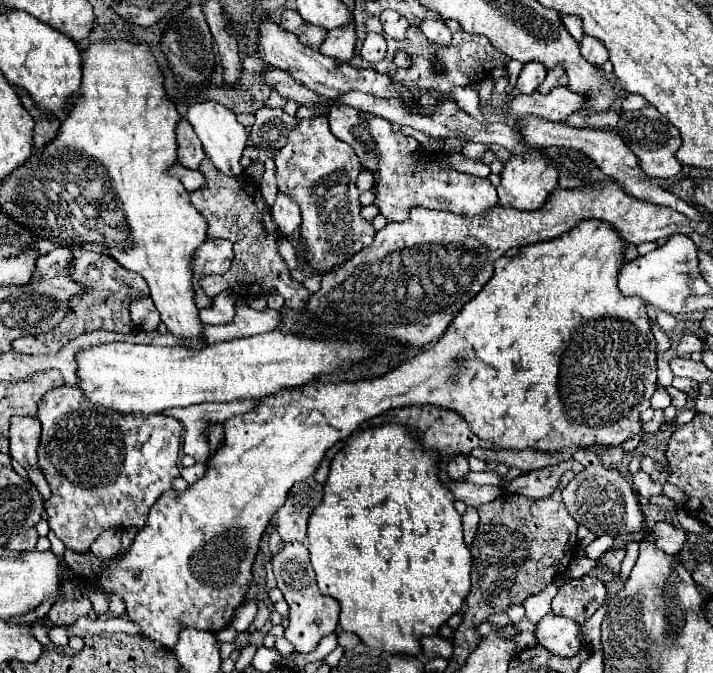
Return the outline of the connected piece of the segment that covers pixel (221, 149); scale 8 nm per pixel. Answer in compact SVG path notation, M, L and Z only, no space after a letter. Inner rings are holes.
M206 100L206 102L190 102L188 104L188 112L186 112L186 120L194 126L198 138L202 140L202 148L206 152L206 156L210 158L210 162L222 172L222 174L228 174L228 176L242 176L244 168L240 164L240 158L242 158L242 152L246 148L246 130L244 126L236 120L236 114L218 104L218 102L212 102L212 100Z

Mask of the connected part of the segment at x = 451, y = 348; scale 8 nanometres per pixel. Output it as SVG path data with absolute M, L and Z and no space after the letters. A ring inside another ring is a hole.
M582 220L570 232L566 232L558 238L538 242L532 246L522 246L520 252L512 258L506 258L506 256L498 258L494 264L494 276L490 278L490 282L482 288L482 292L478 292L478 296L474 296L460 310L460 316L452 320L446 334L436 344L422 350L422 354L404 362L402 366L394 368L392 372L388 372L380 378L374 378L374 380L358 380L358 382L336 382L336 384L332 384L328 380L316 380L316 382L310 382L306 388L286 390L286 392L280 392L278 396L270 396L266 400L260 400L260 404L254 410L228 418L224 422L224 442L214 454L210 454L210 458L206 462L206 466L208 466L206 474L198 482L190 484L186 492L176 492L176 490L166 492L166 496L160 498L150 508L148 522L136 534L126 556L122 560L118 558L118 560L110 562L108 570L102 570L102 576L96 576L96 584L110 596L120 594L126 602L126 612L128 612L130 620L142 626L142 634L146 638L160 642L166 648L174 648L178 642L178 632L182 628L188 628L188 626L198 628L198 630L208 630L214 634L220 632L222 628L230 626L236 608L244 602L244 596L246 596L248 586L252 582L252 564L256 560L262 534L268 528L272 516L278 512L278 508L284 506L284 500L286 500L290 488L296 482L310 478L316 472L316 468L320 466L326 450L330 450L336 442L346 440L348 436L352 436L354 430L358 430L360 424L364 424L366 420L376 418L376 416L380 416L392 408L412 406L412 404L416 404L416 406L434 404L434 406L456 410L458 414L464 416L464 420L468 420L472 432L478 438L490 440L500 448L538 448L544 452L556 452L556 450L562 450L568 446L572 446L572 448L588 448L588 446L596 446L596 444L618 446L626 438L638 434L642 428L640 412L650 408L652 392L658 386L656 384L656 340L654 340L654 334L650 330L650 316L646 310L646 302L642 298L624 296L618 290L618 272L626 262L624 250L626 250L626 242L620 238L620 234L608 222Z

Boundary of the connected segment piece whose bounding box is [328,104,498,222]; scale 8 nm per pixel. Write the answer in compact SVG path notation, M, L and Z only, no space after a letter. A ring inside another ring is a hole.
M334 104L328 112L328 120L332 134L338 140L350 144L352 150L358 154L362 166L374 172L374 188L378 194L376 206L390 222L406 220L412 206L424 206L430 210L452 210L456 214L474 216L484 214L498 204L496 188L488 182L488 178L462 174L452 168L444 170L436 164L438 156L416 158L414 152L420 148L420 144L412 136L406 136L402 130L394 132L392 122L382 116L358 112L346 104Z

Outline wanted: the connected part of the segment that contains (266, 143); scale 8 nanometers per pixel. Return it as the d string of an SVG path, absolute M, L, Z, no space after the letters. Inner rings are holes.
M260 108L256 112L256 122L250 132L250 144L258 150L258 160L266 162L286 144L286 138L292 128L298 126L298 118L286 114L284 110Z

